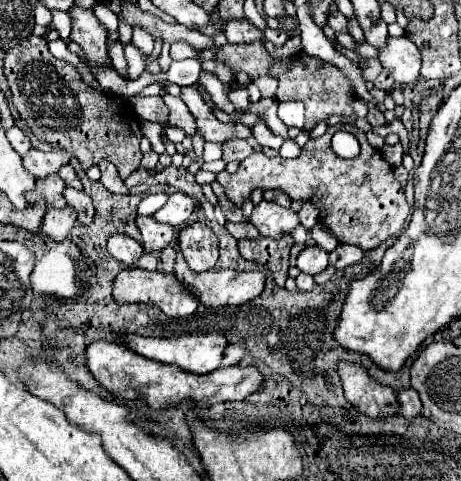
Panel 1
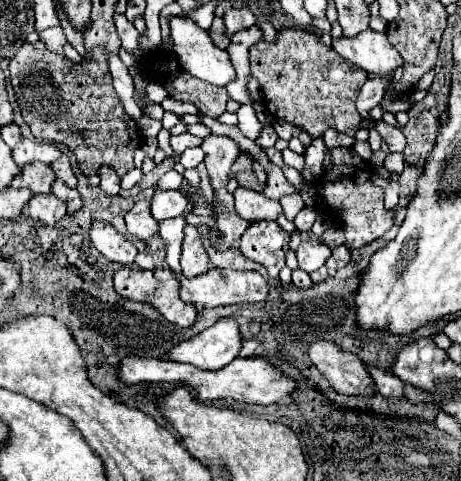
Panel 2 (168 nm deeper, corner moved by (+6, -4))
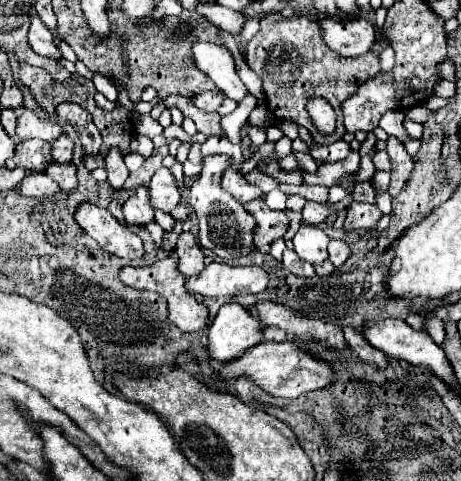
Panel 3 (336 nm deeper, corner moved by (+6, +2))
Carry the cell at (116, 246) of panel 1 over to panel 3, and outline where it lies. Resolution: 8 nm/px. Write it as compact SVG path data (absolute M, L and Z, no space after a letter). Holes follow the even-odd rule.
M84 202L76 210L76 222L106 252L128 260L136 260L144 256L144 246L140 236L128 230L124 224L120 224L106 208Z

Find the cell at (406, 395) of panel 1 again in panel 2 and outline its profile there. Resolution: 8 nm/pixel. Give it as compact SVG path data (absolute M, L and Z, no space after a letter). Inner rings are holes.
M368 366L368 372L378 388L378 392L386 398L400 398L404 396L404 384L402 380L398 380L398 376L394 376L390 370L378 368L378 366Z

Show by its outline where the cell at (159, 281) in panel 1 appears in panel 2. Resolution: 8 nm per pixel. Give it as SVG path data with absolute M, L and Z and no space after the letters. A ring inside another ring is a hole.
M128 266L120 268L118 272L114 272L114 288L116 292L122 296L122 298L128 298L128 300L136 300L136 302L148 302L152 304L156 310L162 312L162 316L176 324L176 326L182 326L182 328L190 328L194 322L196 322L196 306L194 304L186 304L180 300L178 296L178 290L180 290L180 284L174 276L174 272L170 268L156 268L156 270L132 270Z

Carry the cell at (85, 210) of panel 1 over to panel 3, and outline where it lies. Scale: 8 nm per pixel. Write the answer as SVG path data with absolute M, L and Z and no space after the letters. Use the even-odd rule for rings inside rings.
M52 162L52 164L46 168L46 174L48 174L50 178L56 180L56 184L60 186L62 192L70 192L70 190L74 190L74 188L78 186L76 166L74 166L74 164L66 164L66 166L62 166L62 164Z

